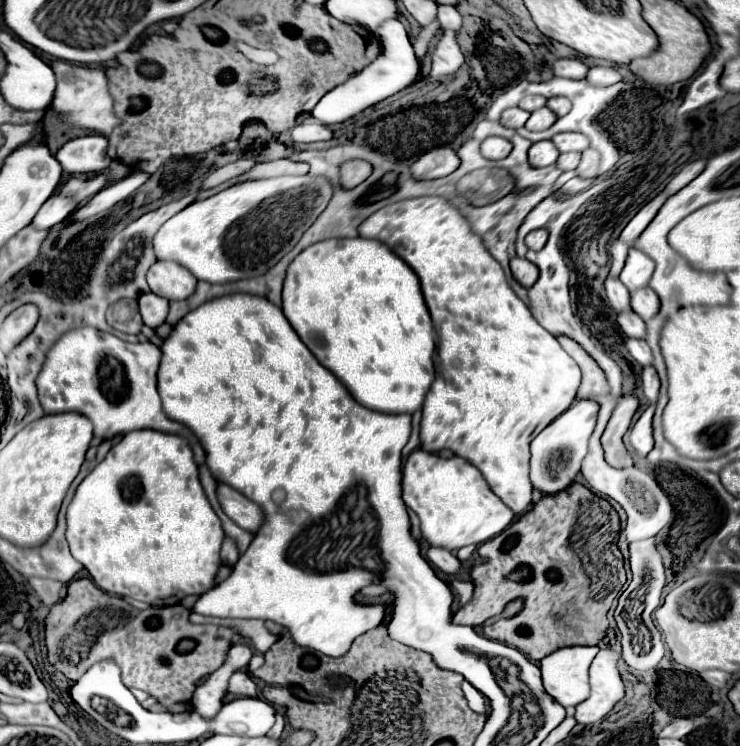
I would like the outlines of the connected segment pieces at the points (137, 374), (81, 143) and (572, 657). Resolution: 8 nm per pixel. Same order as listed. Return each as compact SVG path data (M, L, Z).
M83 326L65 332L49 350L43 370L37 378L39 402L45 414L79 412L91 418L95 436L109 440L131 430L151 428L159 432L181 434L193 448L199 446L195 436L179 422L165 416L157 394L157 368L161 350L153 342L129 344L121 338L101 332L93 326Z
M103 136L73 138L57 150L55 158L67 174L101 174L111 164Z
M567 646L539 662L545 690L565 708L589 696L589 666L597 652L597 646Z

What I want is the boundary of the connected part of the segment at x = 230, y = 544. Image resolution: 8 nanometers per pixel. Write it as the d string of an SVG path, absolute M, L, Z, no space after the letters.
M225 536L225 540L223 540L221 558L223 558L223 562L227 562L227 564L233 564L233 562L237 562L237 560L239 560L237 544L235 544L235 540L233 540L233 538L229 538L229 536Z

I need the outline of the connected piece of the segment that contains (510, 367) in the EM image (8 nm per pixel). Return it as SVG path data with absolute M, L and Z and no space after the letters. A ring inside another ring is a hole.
M413 198L413 200L403 200L403 202L397 202L397 204L385 206L383 210L377 210L375 214L371 214L359 226L359 236L361 238L375 238L375 240L385 242L391 250L395 250L395 254L399 258L403 258L413 268L413 272L421 280L421 290L423 290L423 296L425 296L425 304L429 308L429 314L433 318L433 326L437 330L437 372L439 374L437 374L437 380L429 388L429 392L425 396L425 402L423 402L421 446L425 444L427 452L437 452L437 450L447 448L451 452L455 452L457 456L465 458L467 462L471 462L473 466L479 468L479 472L483 474L483 478L487 480L487 484L489 484L489 488L493 490L495 496L499 496L517 516L523 514L531 506L531 490L533 490L531 482L529 482L529 444L545 426L549 426L559 414L563 414L571 406L571 402L575 400L577 388L581 384L581 370L579 370L577 362L559 346L557 338L551 336L535 320L531 310L519 300L519 296L507 284L503 268L499 266L499 262L495 262L495 258L491 258L491 254L483 246L483 240L477 234L471 232L469 222L447 200L443 200L443 198Z

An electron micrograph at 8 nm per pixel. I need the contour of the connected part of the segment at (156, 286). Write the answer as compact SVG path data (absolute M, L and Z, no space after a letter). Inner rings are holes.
M157 260L147 272L147 284L153 294L169 300L185 300L195 292L197 278L177 262Z

